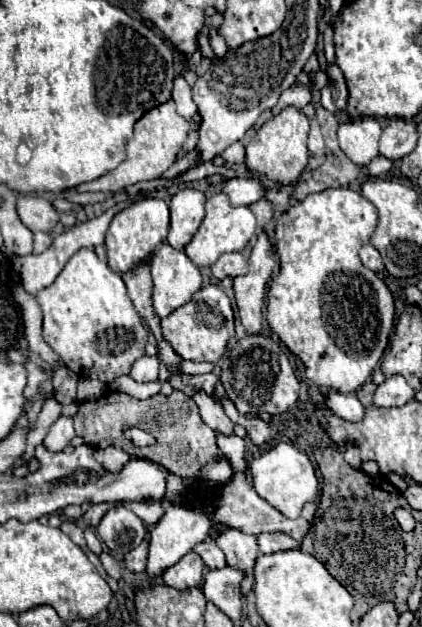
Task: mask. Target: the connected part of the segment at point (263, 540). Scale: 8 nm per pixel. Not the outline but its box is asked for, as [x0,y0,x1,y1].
[257,533,301,553]

